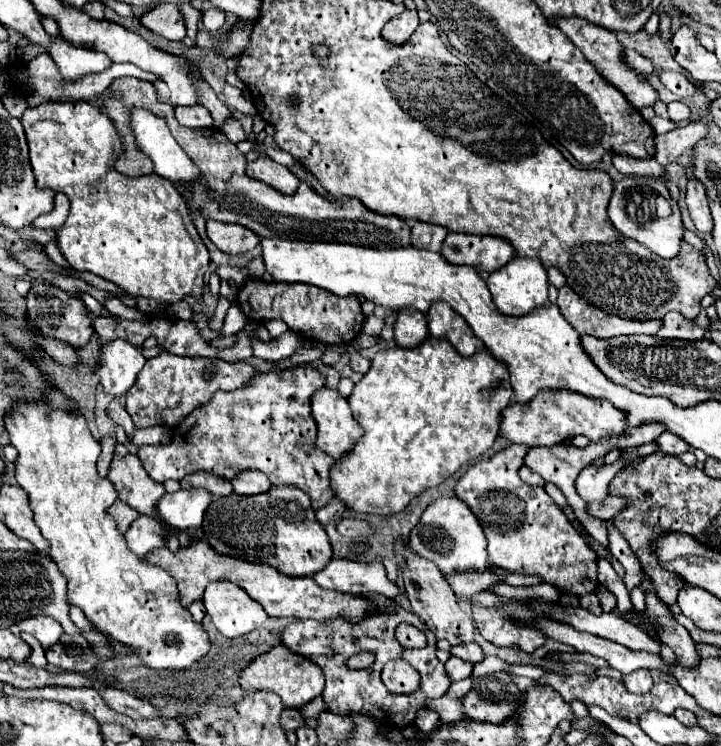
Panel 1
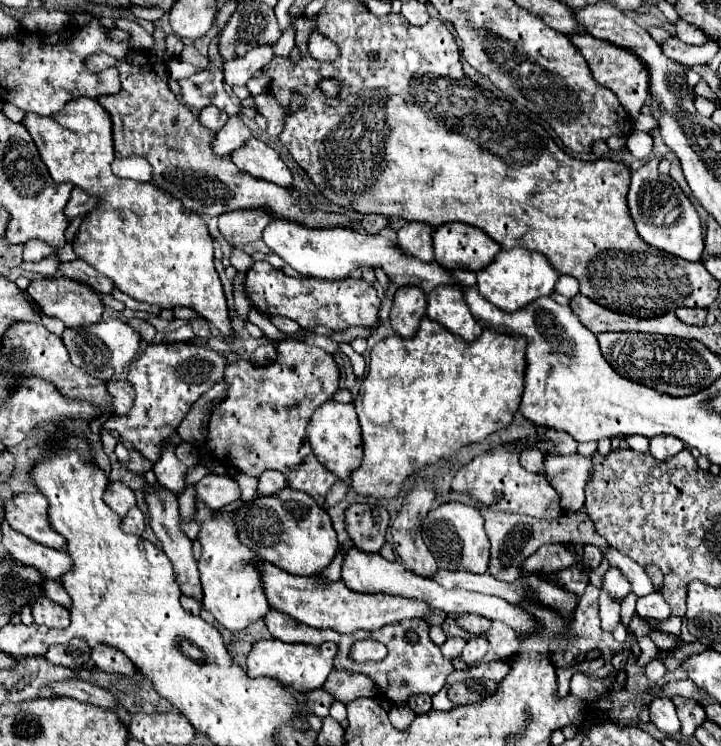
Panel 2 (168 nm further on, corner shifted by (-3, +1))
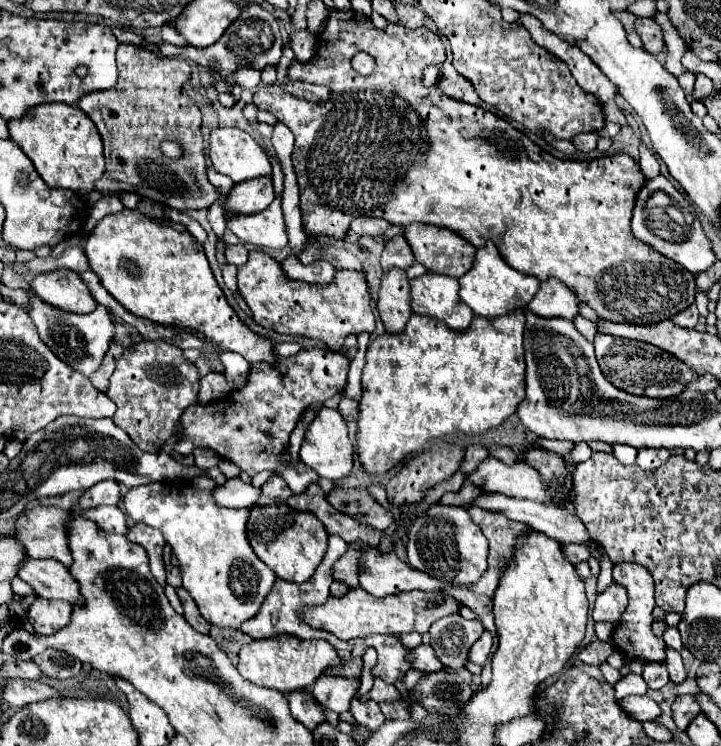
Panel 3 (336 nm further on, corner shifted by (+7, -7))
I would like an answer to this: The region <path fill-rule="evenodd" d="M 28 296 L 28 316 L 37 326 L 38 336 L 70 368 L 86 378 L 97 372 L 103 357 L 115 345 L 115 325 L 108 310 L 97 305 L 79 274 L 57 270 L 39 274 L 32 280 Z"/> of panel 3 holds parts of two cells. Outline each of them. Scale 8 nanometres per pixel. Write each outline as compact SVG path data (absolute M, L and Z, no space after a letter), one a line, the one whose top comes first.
M71 270L39 274L32 281L30 291L34 292L41 302L63 312L89 314L98 306L80 275Z
M28 291L30 297L30 310L28 316L37 326L38 336L58 357L70 368L76 370L86 378L97 372L103 357L109 349L115 345L115 325L108 310L98 305L89 314L73 314L53 308L45 302L41 302L32 291Z

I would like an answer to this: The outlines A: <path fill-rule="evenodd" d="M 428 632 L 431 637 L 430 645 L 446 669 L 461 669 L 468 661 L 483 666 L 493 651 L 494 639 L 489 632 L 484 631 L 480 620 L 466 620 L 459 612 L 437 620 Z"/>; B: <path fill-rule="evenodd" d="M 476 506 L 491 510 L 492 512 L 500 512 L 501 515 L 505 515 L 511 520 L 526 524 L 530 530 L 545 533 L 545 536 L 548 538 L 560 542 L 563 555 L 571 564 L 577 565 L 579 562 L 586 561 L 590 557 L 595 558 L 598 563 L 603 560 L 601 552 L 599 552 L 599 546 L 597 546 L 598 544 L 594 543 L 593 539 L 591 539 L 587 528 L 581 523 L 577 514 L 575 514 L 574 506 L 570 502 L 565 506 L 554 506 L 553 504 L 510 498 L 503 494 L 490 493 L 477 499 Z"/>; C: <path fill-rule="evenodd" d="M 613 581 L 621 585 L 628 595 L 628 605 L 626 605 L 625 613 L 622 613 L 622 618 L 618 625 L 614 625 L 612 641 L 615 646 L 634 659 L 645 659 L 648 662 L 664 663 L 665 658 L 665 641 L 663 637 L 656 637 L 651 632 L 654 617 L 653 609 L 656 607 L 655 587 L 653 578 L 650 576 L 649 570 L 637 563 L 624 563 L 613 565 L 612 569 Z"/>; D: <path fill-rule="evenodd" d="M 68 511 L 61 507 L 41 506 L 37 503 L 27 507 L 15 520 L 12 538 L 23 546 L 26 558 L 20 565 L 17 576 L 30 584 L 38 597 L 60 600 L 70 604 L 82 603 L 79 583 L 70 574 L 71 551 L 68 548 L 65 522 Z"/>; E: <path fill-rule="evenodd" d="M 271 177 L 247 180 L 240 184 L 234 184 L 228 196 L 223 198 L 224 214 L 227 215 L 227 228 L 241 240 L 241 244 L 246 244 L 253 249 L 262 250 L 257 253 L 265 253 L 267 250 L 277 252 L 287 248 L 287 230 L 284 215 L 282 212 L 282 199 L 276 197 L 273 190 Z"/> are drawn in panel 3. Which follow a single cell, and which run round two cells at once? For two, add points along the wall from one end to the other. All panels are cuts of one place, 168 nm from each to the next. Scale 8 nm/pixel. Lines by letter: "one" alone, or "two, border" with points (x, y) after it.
A: two, border (484, 631), (468, 649), (468, 660)
B: two, border (562, 545), (569, 543), (582, 544), (591, 556)
C: one
D: two, border (26, 557), (54, 558), (67, 567)
E: two, border (276, 197), (267, 207), (258, 212), (246, 215), (230, 213), (227, 216)

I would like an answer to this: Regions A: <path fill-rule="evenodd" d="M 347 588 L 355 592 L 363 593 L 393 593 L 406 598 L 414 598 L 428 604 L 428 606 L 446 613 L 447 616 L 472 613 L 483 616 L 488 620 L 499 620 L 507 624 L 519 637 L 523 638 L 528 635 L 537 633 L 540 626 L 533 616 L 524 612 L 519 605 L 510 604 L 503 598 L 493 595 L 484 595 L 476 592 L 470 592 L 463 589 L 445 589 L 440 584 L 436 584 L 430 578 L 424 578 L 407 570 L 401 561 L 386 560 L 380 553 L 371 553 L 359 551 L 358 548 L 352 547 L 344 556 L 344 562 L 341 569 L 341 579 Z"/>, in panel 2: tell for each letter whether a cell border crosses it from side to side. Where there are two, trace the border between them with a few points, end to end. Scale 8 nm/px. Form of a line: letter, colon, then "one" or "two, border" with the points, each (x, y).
A: one

